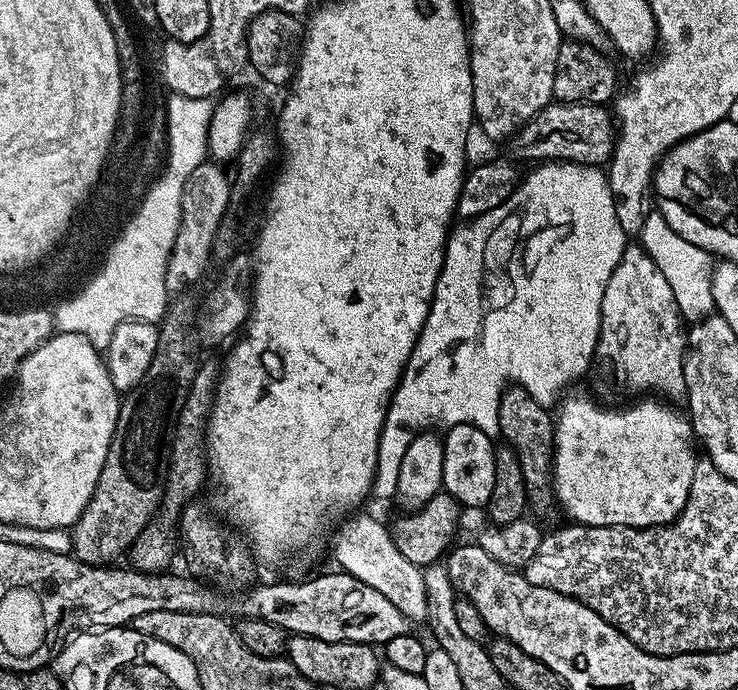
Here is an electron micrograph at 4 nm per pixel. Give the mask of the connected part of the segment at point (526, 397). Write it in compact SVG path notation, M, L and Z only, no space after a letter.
M509 386L504 389L500 399L500 409L498 410L500 419L500 436L505 440L507 447L513 448L518 454L518 466L522 466L522 478L528 491L528 502L531 511L537 517L544 516L551 508L554 508L554 492L552 489L552 433L554 431L554 416L549 409L542 407L526 390L519 386Z

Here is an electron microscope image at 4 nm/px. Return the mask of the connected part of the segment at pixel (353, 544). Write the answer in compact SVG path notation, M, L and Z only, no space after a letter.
M351 516L347 517L349 520L337 530L332 540L332 552L340 563L337 565L354 578L366 582L366 586L374 586L378 594L390 598L390 602L394 602L394 606L398 606L398 610L402 610L408 620L427 621L426 582L421 565L410 562L410 558L406 558L402 550L394 546L394 538L387 523L383 524L372 516Z

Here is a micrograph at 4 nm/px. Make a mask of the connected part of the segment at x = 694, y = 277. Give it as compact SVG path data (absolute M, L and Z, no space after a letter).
M653 210L647 216L642 230L638 233L638 240L641 247L650 254L650 258L654 259L658 270L661 270L663 276L666 277L666 282L674 293L680 315L685 321L693 324L715 311L712 288L715 263L711 253L694 246L692 242L688 242L680 234L671 230L665 216L658 210Z

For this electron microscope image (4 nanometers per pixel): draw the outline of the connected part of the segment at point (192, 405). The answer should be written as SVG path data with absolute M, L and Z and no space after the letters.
M208 360L199 365L194 374L194 382L188 388L188 393L182 406L182 414L178 414L178 422L174 430L172 453L168 459L168 477L164 483L164 499L155 516L148 525L141 530L138 538L130 549L131 567L137 572L166 572L173 567L172 559L176 556L178 540L174 533L177 531L180 514L185 504L194 498L204 480L209 479L208 454L206 451L206 437L208 435L208 419L212 413L212 403L216 397L216 385L220 383L222 368L219 363Z

